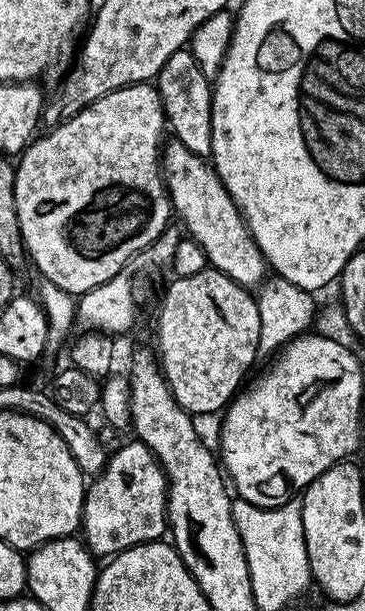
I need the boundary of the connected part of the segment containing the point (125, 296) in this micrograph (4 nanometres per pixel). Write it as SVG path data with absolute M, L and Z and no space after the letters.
M170 225L166 227L164 233L150 245L143 249L111 281L103 281L95 289L85 292L77 299L76 326L82 332L99 331L102 335L117 337L120 331L125 331L137 319L137 279L147 279L155 274L160 267L168 268L173 262L175 251L183 238L183 231L180 226Z

